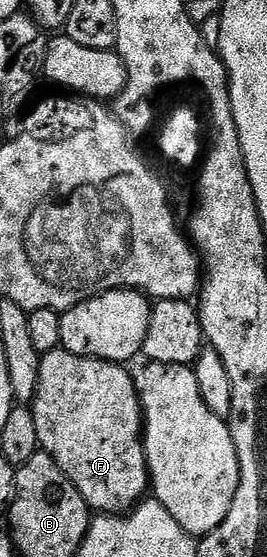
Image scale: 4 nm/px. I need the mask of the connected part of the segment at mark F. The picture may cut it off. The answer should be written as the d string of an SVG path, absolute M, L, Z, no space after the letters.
M62 348L42 355L39 360L39 387L33 409L42 453L49 455L65 476L81 492L92 511L126 514L144 501L149 490L147 453L143 451L143 407L135 391L135 379L126 365L83 358Z

